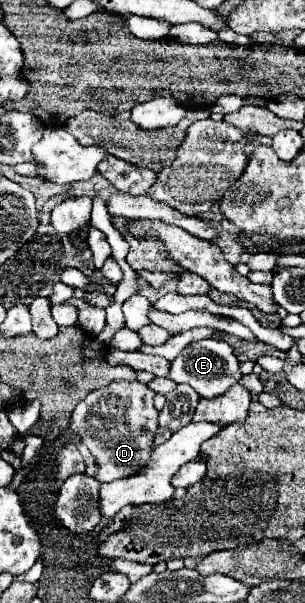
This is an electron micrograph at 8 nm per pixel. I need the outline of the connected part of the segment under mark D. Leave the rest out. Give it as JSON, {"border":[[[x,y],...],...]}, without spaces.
{"border":[[[115,381],[103,389],[91,391],[71,413],[69,417],[69,431],[79,437],[79,441],[91,451],[97,463],[97,473],[93,475],[99,483],[109,483],[115,479],[137,475],[149,461],[153,453],[153,437],[157,433],[157,409],[153,407],[155,391],[139,381]]]}

